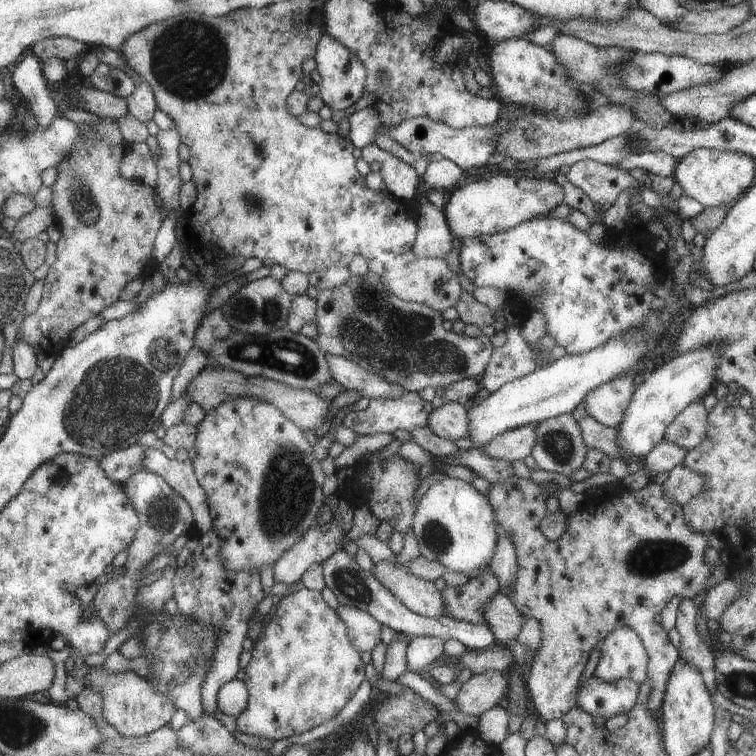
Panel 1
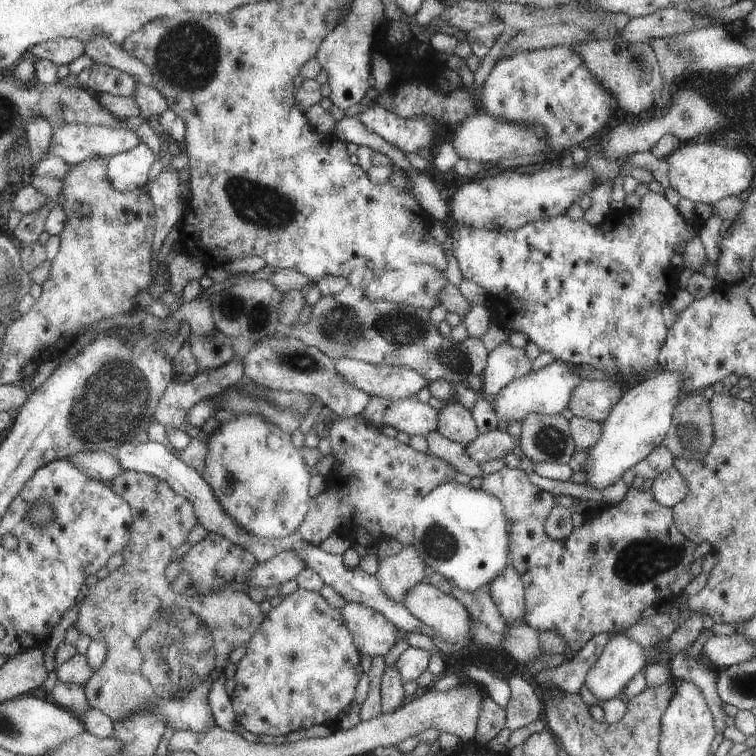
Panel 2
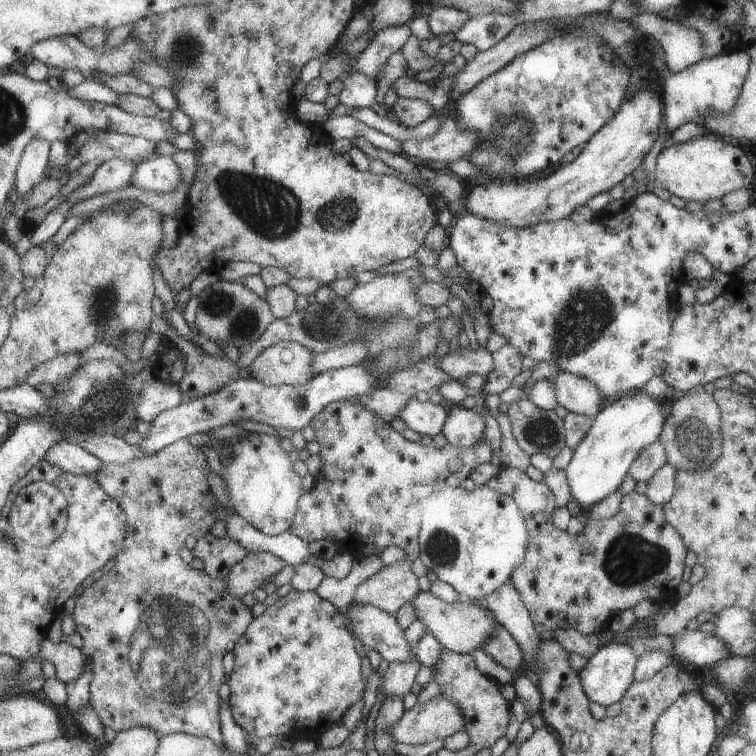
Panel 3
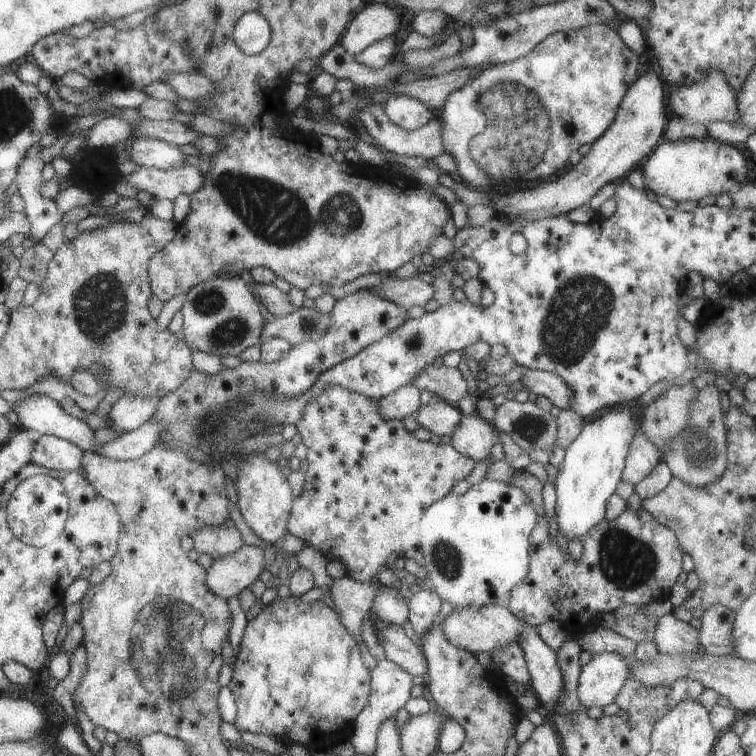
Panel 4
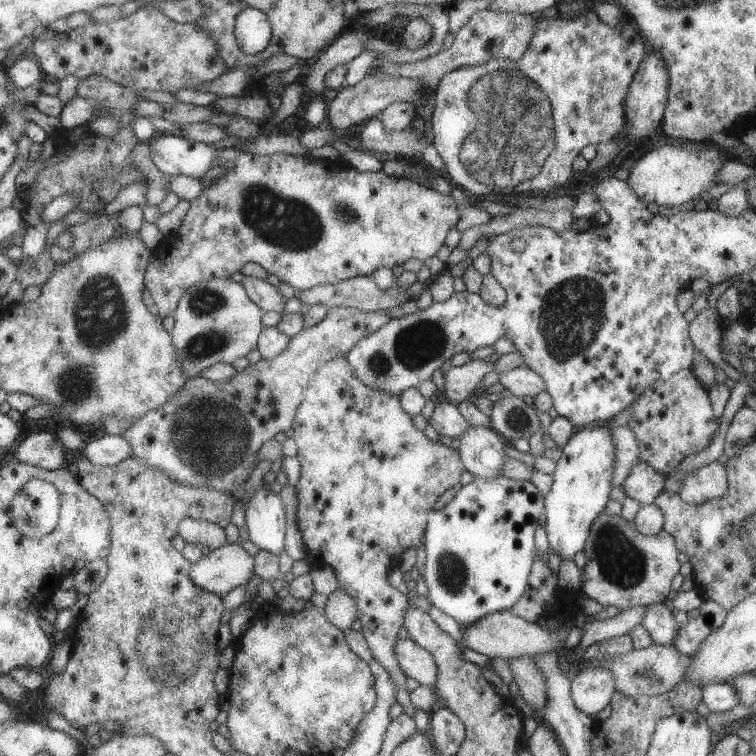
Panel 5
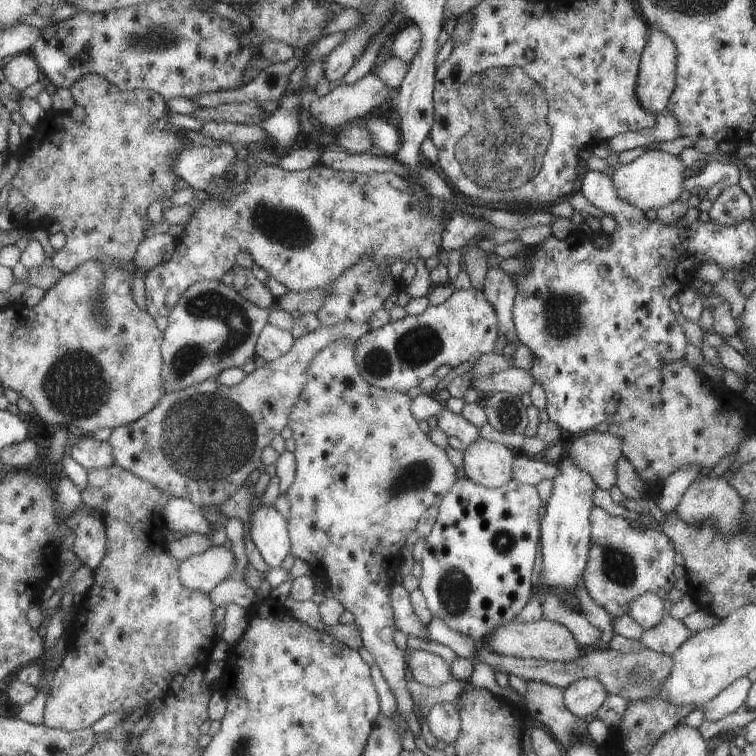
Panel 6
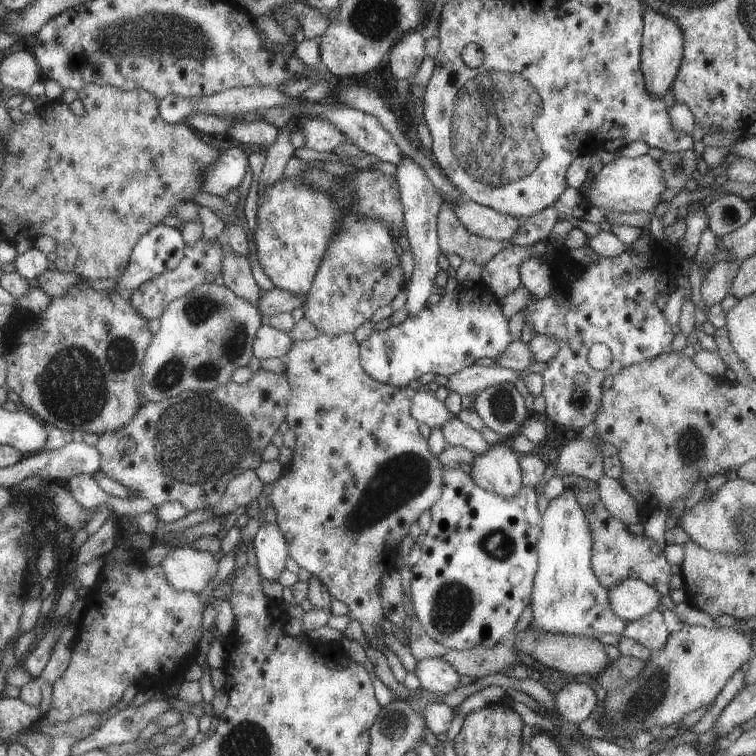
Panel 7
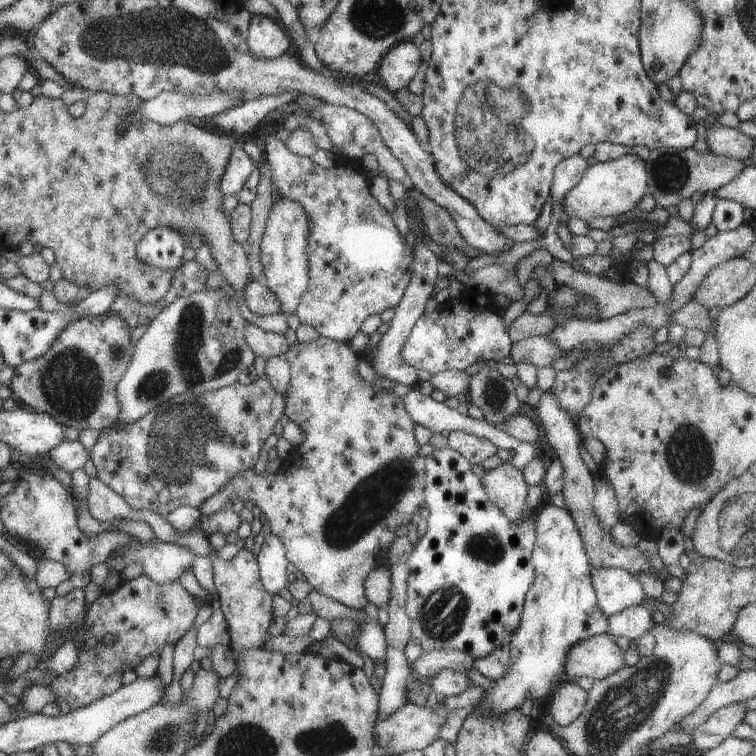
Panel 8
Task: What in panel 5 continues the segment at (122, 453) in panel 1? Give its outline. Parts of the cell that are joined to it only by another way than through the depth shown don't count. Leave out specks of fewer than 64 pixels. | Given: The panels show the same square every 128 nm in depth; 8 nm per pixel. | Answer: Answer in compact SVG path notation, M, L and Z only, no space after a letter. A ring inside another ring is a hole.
M41 429L19 440L8 458L53 471L63 462L63 450L55 434Z

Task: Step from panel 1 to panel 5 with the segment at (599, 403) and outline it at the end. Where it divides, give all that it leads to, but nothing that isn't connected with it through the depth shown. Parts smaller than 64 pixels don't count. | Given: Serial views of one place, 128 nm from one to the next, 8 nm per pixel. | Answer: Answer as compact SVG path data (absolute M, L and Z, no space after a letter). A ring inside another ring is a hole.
M524 364L516 369L498 373L498 382L503 386L504 393L521 398L522 396L534 397L546 390L541 376L529 370Z

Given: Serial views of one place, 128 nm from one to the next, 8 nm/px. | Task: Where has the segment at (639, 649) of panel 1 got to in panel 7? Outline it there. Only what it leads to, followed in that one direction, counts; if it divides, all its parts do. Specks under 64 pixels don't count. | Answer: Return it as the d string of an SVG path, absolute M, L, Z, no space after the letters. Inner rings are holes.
M568 682L553 695L554 708L564 719L579 723L591 716L597 705L595 692L587 683Z

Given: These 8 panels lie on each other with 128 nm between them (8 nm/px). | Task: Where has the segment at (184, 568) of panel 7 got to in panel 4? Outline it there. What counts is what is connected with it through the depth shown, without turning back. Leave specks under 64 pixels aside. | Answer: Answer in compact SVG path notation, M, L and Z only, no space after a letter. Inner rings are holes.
M241 545L234 553L215 559L205 570L209 590L230 598L244 594L265 568L264 550L252 545Z

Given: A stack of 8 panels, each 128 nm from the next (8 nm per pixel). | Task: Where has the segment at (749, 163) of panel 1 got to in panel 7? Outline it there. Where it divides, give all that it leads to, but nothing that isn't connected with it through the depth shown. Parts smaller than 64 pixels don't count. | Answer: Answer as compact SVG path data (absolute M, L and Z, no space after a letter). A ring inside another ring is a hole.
M642 154L635 158L604 158L603 168L594 176L588 185L590 190L583 196L591 206L613 212L652 212L659 204L659 197L666 186L662 181L662 168L657 159Z

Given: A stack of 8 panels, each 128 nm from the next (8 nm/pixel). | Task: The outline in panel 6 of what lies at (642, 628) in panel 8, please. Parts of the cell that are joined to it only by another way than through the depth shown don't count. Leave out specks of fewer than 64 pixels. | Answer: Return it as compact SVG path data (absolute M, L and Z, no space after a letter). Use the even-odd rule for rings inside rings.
M668 614L658 625L644 630L638 641L647 648L670 655L680 648L695 632L689 631L681 621L671 618Z

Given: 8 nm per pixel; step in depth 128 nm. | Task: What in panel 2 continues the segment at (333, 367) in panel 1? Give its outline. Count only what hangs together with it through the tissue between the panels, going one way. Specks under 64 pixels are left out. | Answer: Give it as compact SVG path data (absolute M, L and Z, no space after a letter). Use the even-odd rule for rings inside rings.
M341 357L334 361L334 370L352 387L369 397L404 399L415 395L428 382L413 369L369 364Z

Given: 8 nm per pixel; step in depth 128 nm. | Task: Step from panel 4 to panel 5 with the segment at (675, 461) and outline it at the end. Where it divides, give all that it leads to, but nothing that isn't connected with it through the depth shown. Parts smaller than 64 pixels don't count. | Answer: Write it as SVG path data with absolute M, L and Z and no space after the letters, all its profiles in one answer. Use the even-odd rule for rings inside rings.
M712 460L688 474L679 487L679 496L688 503L702 503L706 500L719 498L728 488L727 475L723 465Z

